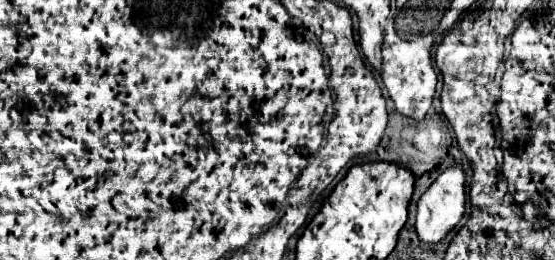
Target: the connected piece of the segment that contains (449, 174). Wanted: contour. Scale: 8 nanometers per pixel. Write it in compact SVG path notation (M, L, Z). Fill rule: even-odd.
M451 166L421 196L421 200L417 204L415 232L421 242L437 244L457 226L457 222L463 218L463 214L465 214L465 174L463 174L461 166Z

